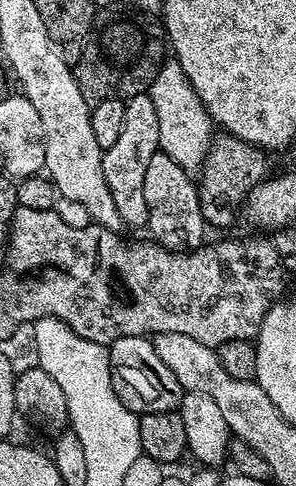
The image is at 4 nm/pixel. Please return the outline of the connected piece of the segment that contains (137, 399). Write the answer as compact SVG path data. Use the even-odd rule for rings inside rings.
M123 336L107 345L108 361L110 362L110 382L114 386L114 394L131 412L143 414L146 412L174 412L180 407L182 389L174 370L158 358L155 343L147 336Z

